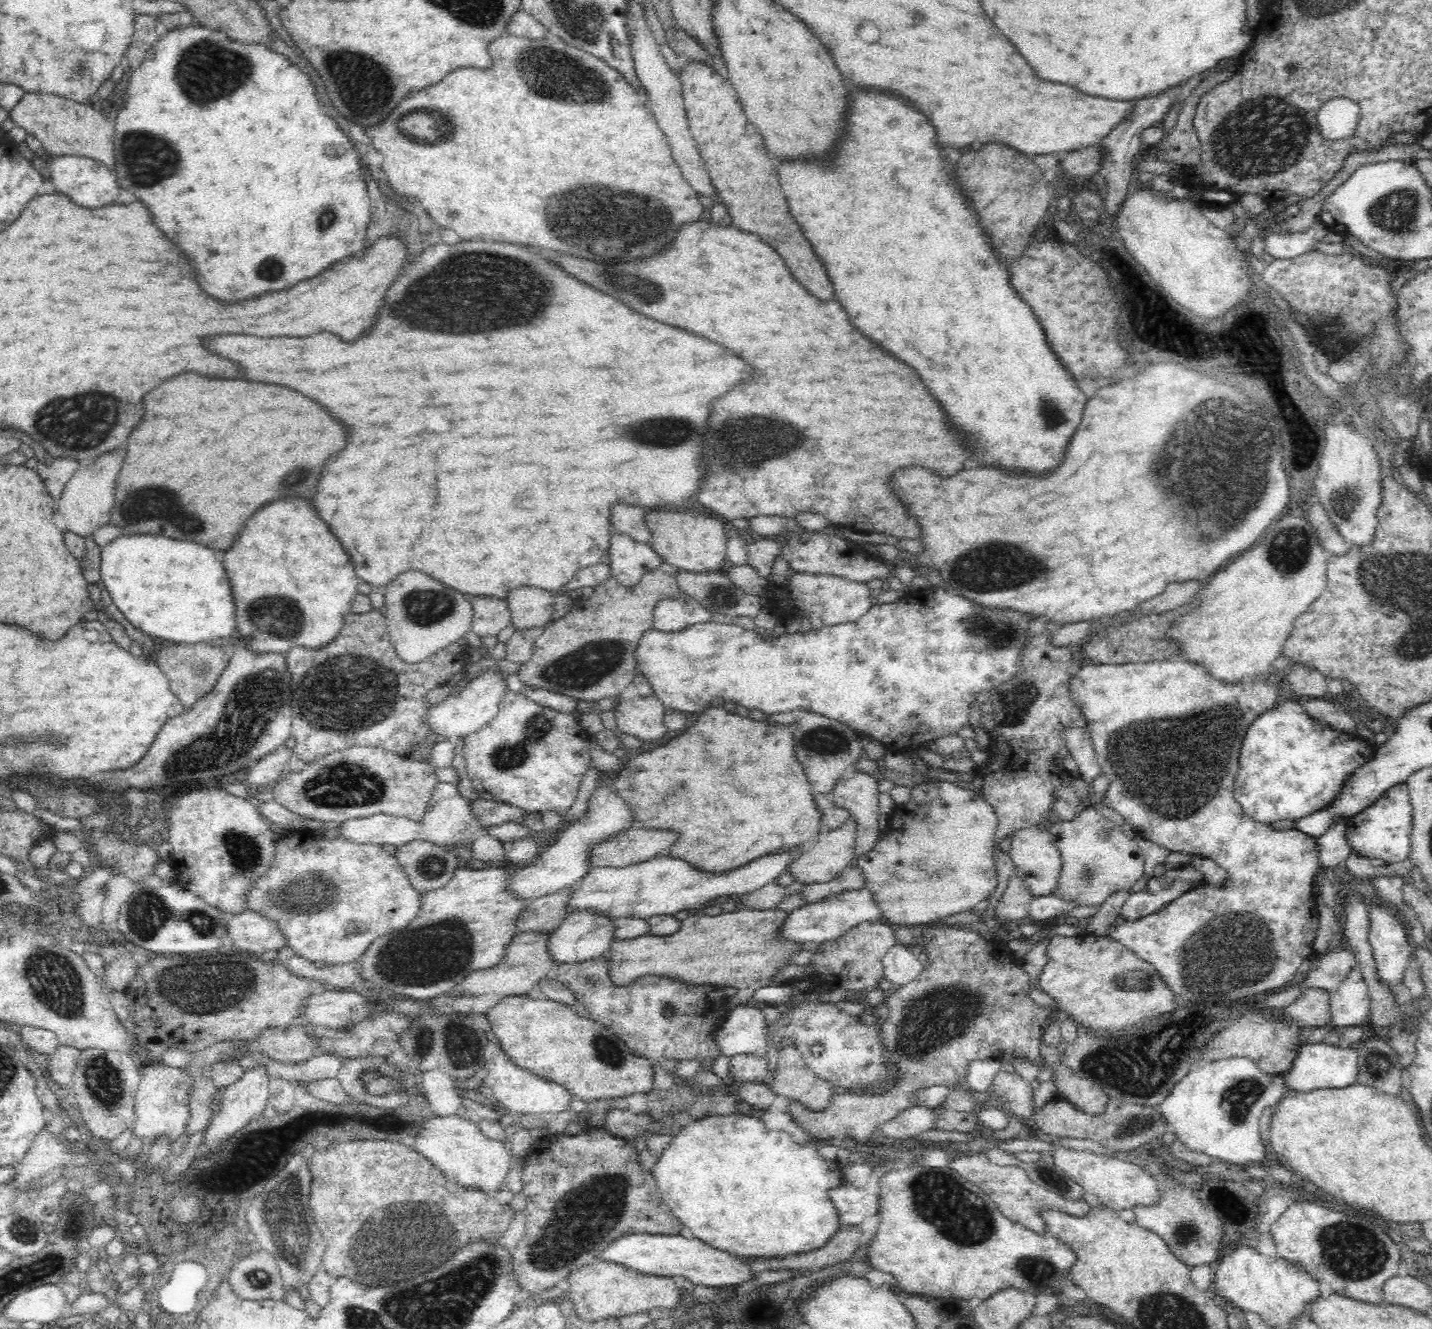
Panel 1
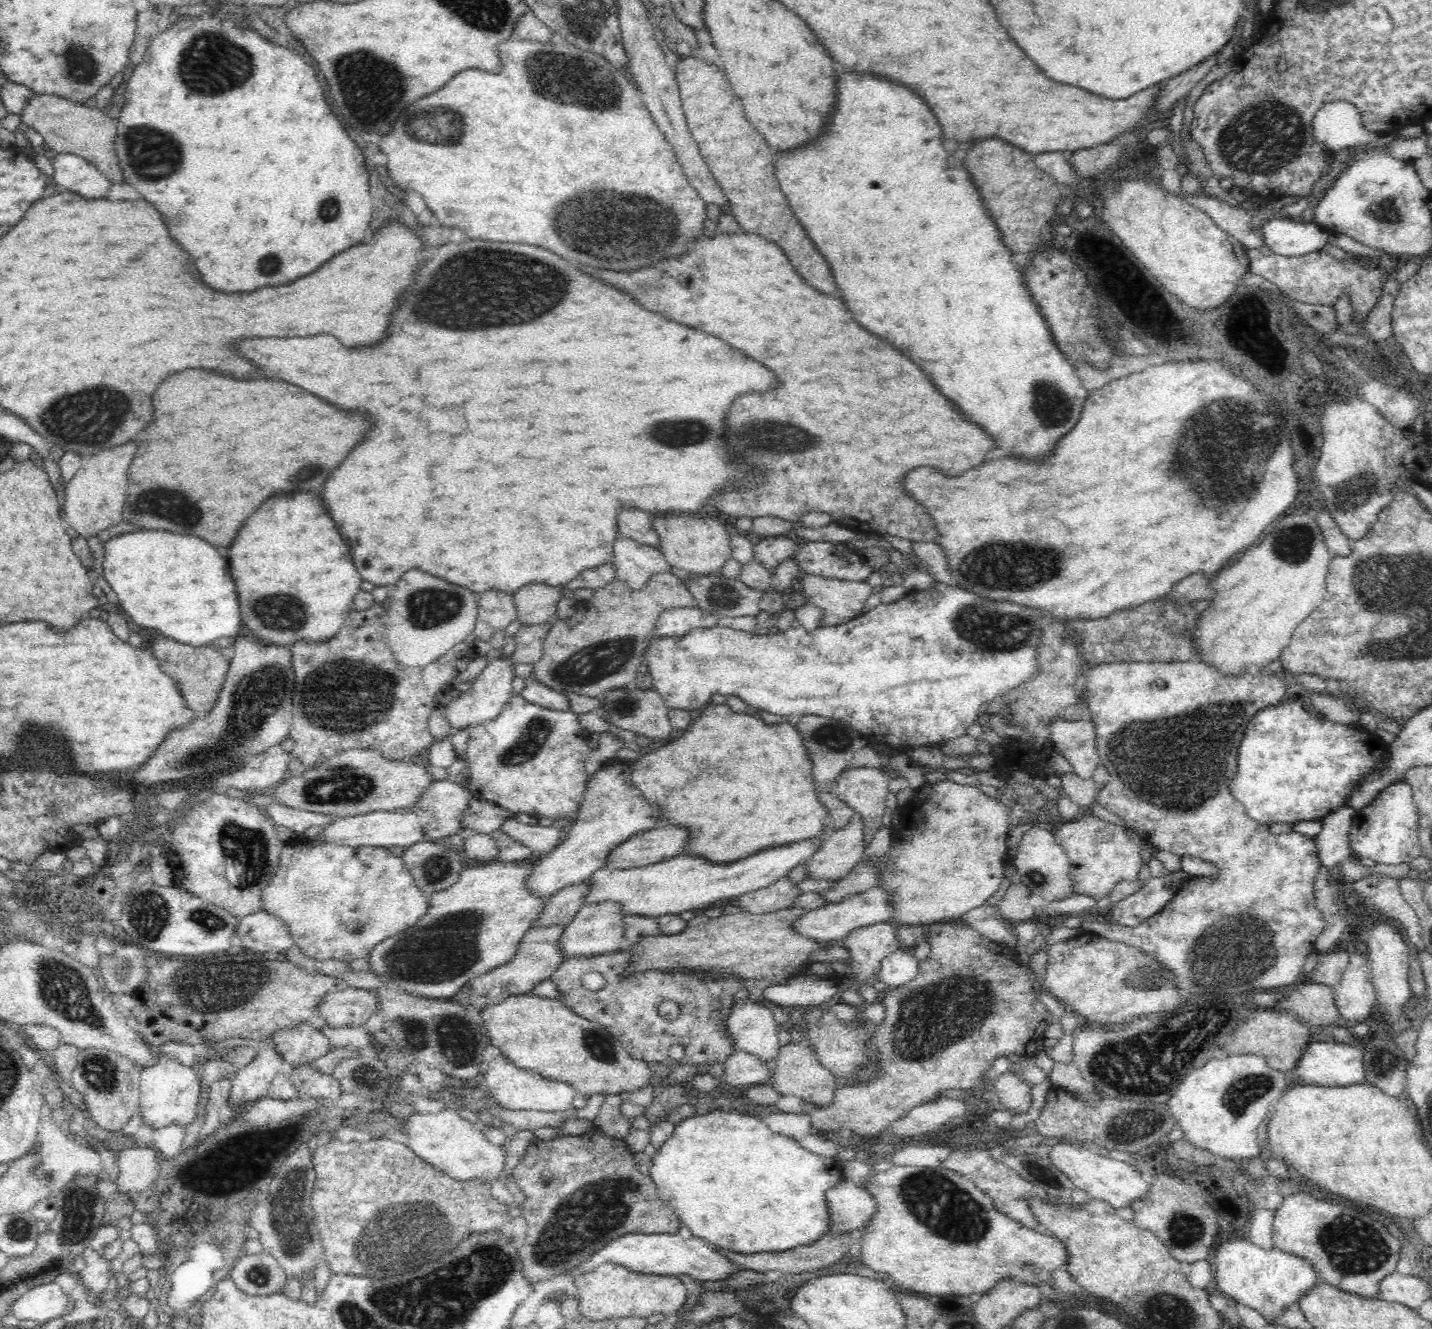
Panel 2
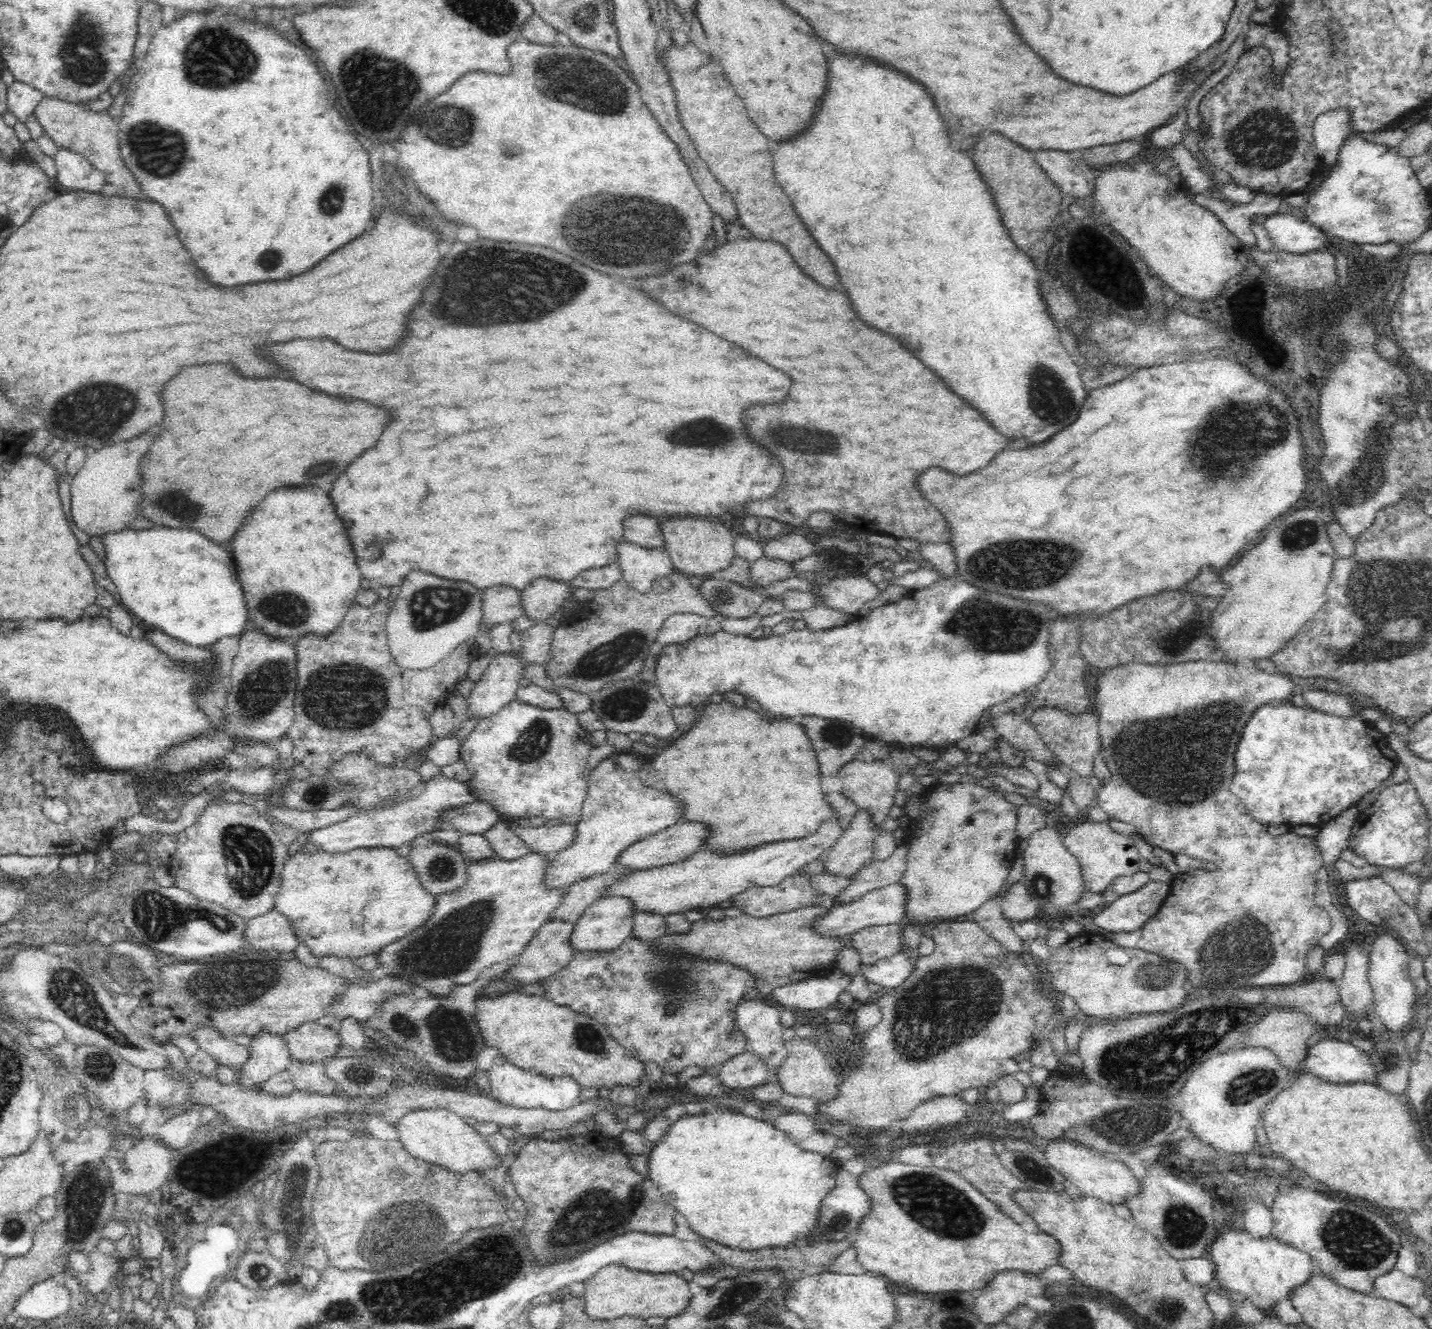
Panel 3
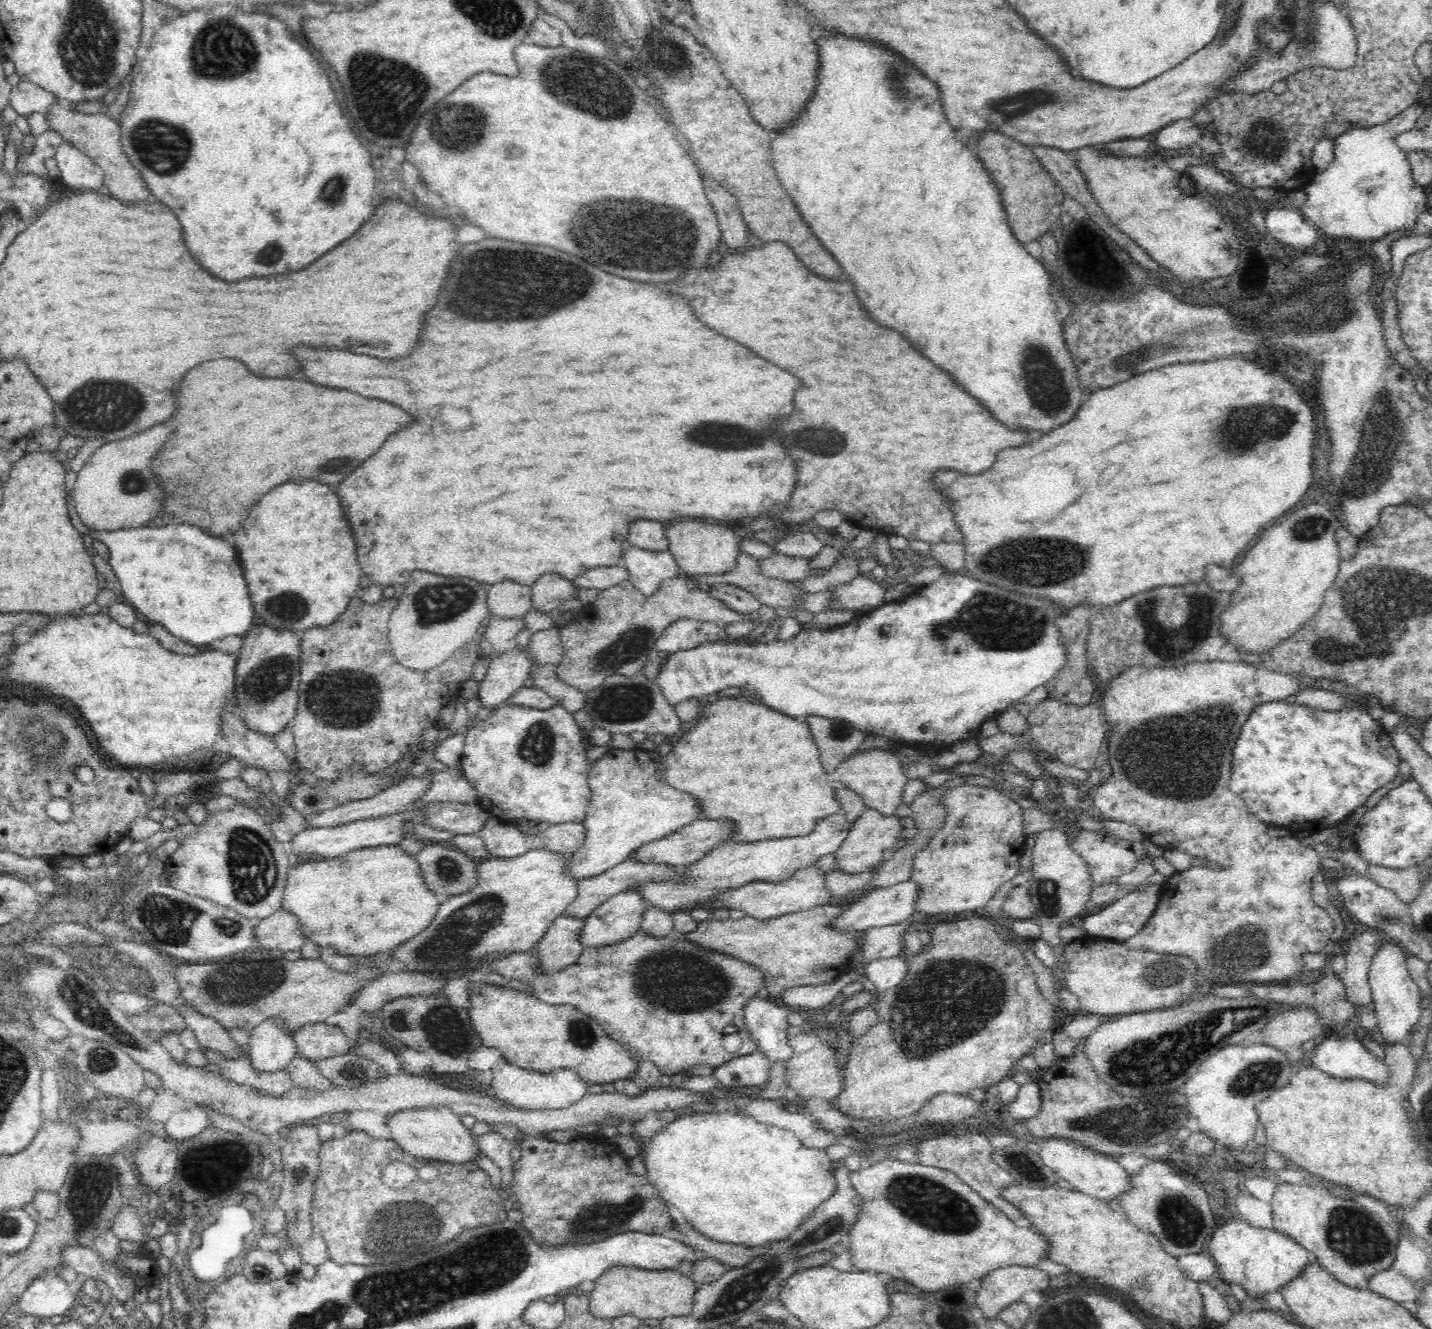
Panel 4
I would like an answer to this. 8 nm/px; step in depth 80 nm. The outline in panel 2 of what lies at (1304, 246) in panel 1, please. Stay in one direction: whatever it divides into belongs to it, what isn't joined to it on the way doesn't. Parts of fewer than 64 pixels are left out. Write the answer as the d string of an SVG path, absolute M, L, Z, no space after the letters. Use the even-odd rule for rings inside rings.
M1271 217L1262 227L1265 243L1272 253L1287 257L1302 256L1309 252L1322 251L1328 242L1329 233L1315 221L1302 223L1295 218L1282 219Z

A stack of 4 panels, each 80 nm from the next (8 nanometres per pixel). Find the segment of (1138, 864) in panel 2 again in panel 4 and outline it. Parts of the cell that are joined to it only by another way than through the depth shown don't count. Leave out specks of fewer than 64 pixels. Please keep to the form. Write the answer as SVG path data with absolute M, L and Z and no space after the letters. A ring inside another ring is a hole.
M1083 829L1070 842L1070 847L1088 864L1093 887L1109 883L1112 877L1132 872L1138 866L1141 855L1136 844L1108 833Z

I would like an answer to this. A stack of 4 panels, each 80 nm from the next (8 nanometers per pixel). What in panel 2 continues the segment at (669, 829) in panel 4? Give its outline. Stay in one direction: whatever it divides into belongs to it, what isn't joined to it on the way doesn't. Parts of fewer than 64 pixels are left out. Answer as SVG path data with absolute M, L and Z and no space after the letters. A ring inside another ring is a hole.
M614 758L602 765L587 782L581 808L574 823L566 829L560 846L544 859L537 860L527 888L538 896L552 897L556 892L590 880L598 870L606 868L609 855L632 838L660 826L660 808L642 797L640 789L630 781L630 762Z

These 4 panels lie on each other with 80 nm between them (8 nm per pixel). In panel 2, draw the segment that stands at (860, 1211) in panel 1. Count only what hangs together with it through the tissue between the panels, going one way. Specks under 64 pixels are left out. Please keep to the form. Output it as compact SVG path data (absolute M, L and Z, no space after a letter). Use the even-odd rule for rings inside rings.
M842 1176L842 1180L825 1194L829 1210L829 1229L827 1234L859 1234L860 1230L875 1213L876 1201L864 1186L856 1184L852 1179Z

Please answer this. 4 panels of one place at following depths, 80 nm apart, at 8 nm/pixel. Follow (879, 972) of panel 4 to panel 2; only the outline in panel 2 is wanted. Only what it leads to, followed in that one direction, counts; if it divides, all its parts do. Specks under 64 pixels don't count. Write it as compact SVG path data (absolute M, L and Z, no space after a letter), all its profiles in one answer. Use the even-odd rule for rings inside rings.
M896 948L882 960L880 970L873 977L873 981L884 982L895 988L910 982L919 971L919 961L913 952L905 948Z

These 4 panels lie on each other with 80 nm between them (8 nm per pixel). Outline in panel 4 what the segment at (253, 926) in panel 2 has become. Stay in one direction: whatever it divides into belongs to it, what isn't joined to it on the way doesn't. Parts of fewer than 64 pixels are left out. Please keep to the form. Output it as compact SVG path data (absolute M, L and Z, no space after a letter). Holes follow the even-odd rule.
M284 908L276 910L269 918L256 921L255 942L260 949L278 948L290 952L302 948L304 941L299 919Z

